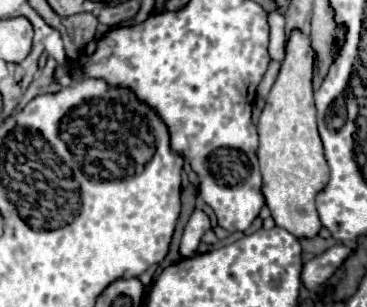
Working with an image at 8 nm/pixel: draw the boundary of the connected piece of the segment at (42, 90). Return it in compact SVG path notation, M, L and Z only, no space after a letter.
M48 58L46 66L42 68L40 78L36 78L36 80L28 86L28 90L24 92L24 96L22 96L20 104L16 106L16 110L22 110L32 98L36 98L36 96L40 96L40 94L56 94L56 92L62 90L62 86L60 86L58 82L54 82L54 78L52 78L54 68L56 68L56 60L54 60L54 58Z

